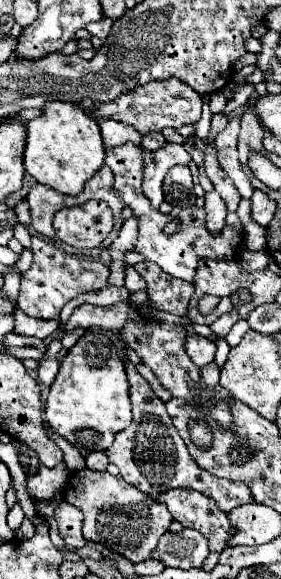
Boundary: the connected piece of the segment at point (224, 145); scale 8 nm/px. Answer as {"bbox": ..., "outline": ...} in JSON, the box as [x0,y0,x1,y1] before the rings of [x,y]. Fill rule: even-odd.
{"bbox":[215,117,253,197],"outline":[[[233,117],[229,121],[229,125],[215,137],[215,147],[219,151],[219,163],[221,163],[223,171],[233,179],[241,197],[251,197],[253,187],[237,159],[237,137],[239,137],[239,119]]]}

